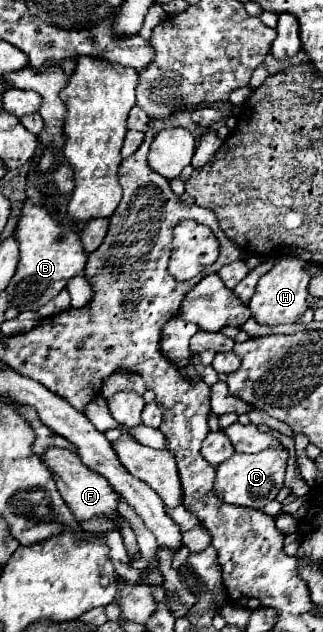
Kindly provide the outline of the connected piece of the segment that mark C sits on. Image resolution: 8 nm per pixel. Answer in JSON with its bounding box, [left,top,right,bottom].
[215,445,289,509]

